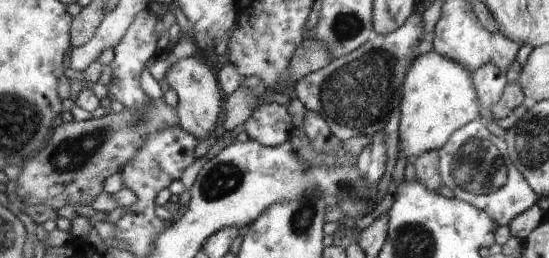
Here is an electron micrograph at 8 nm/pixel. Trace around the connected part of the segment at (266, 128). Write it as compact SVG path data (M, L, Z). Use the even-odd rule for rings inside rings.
M266 103L259 105L250 117L243 123L246 127L246 133L250 140L254 140L263 146L278 146L284 144L291 139L291 131L293 130L292 117L286 110L287 106L278 103Z

